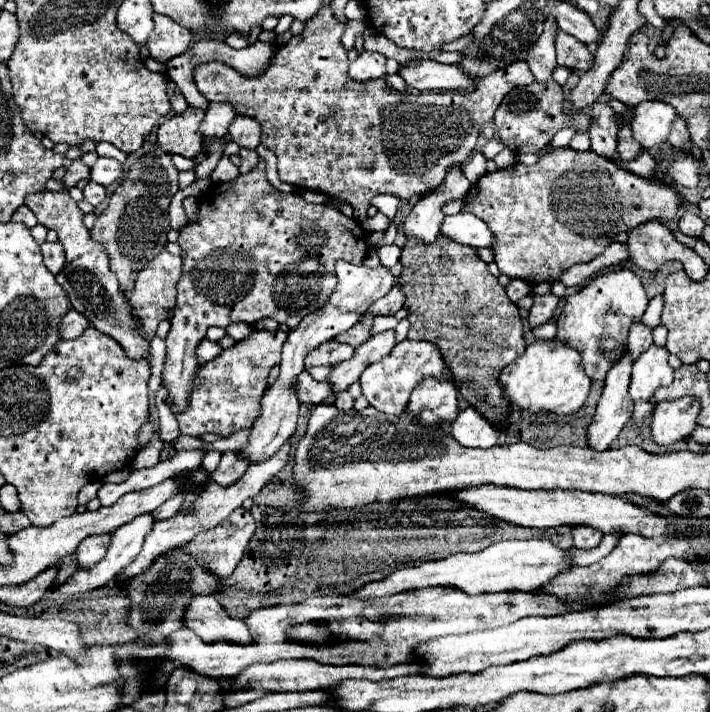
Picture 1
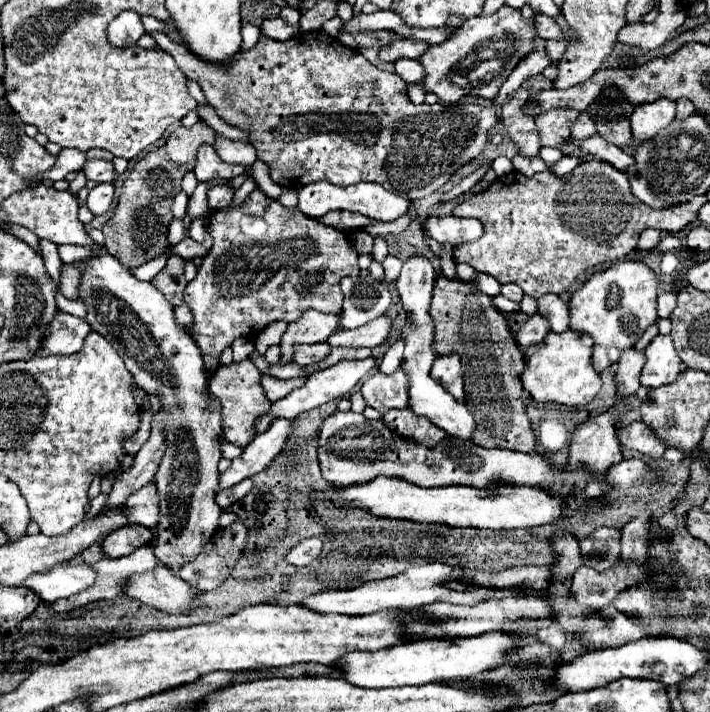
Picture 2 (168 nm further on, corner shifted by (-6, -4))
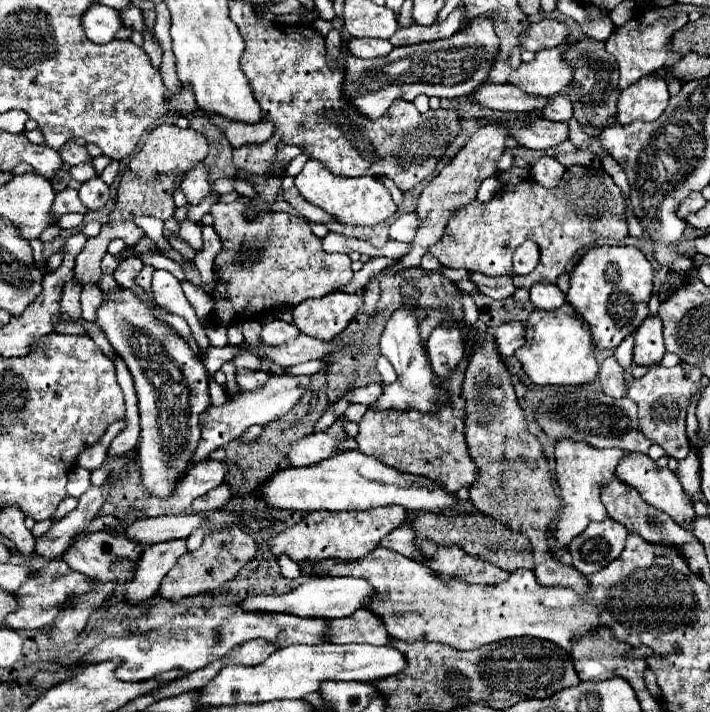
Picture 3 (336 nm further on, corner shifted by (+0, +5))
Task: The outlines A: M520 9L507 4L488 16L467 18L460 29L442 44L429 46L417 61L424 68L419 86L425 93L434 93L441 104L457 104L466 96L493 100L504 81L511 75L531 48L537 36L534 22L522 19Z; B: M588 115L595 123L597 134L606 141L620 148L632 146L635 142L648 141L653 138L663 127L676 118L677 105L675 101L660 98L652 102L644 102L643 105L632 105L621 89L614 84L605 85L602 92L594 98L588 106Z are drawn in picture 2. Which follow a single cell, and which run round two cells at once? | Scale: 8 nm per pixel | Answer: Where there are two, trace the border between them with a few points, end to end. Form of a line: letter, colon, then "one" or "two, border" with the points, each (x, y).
A: one
B: two, border (635, 106), (629, 116), (630, 132), (635, 141)

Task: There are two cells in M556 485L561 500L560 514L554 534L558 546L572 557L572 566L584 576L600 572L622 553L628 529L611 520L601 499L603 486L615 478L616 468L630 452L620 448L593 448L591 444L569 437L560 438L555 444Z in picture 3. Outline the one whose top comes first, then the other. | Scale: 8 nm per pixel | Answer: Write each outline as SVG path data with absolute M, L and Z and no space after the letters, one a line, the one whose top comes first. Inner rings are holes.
M569 437L560 438L555 444L556 485L559 486L561 500L560 514L555 525L554 534L558 546L566 549L586 528L588 523L602 521L608 513L601 499L603 486L615 478L616 468L630 452L620 448L593 448L591 444Z
M610 517L588 523L588 527L565 551L572 557L572 566L584 576L600 572L622 553L628 529Z

